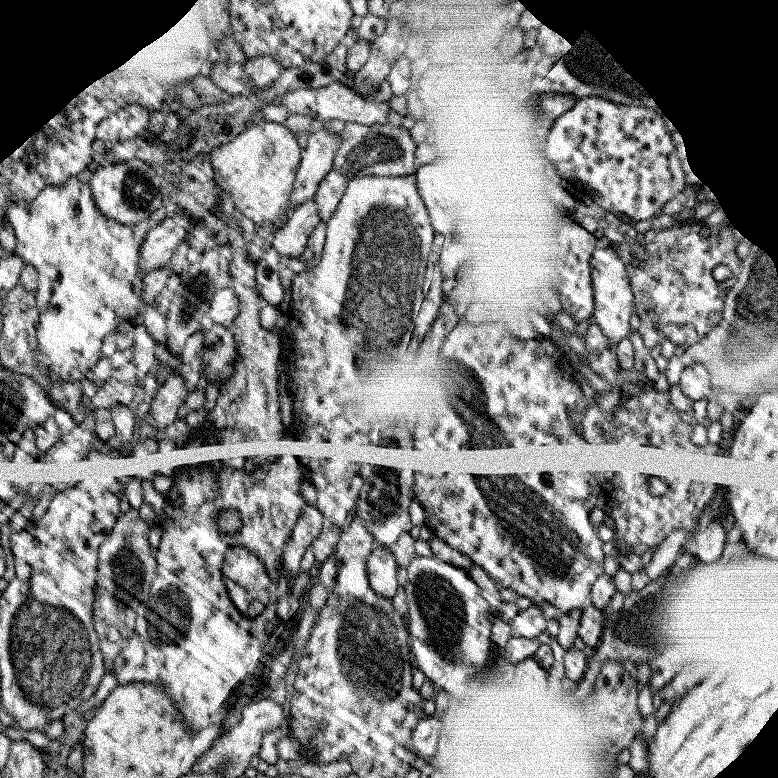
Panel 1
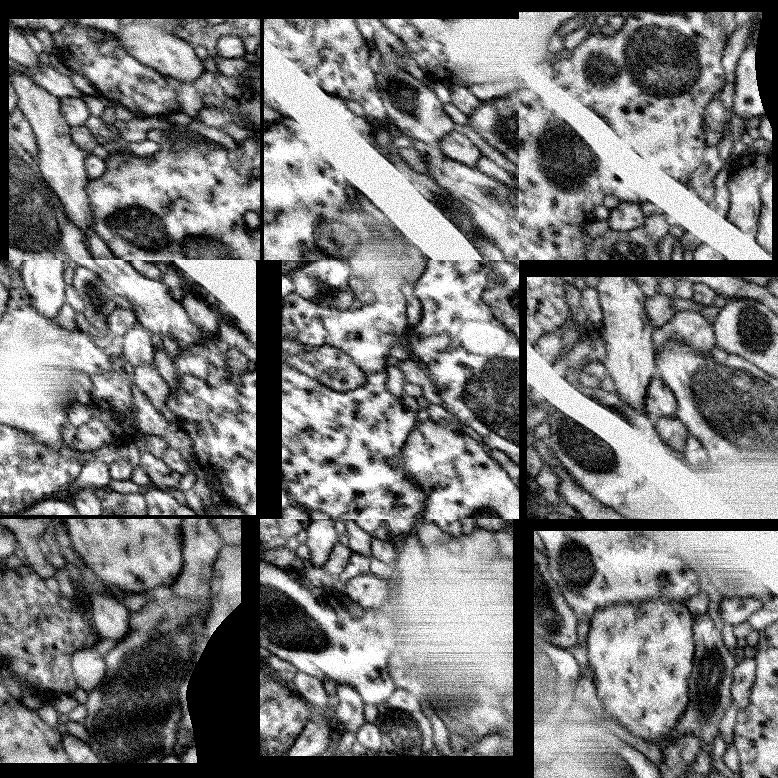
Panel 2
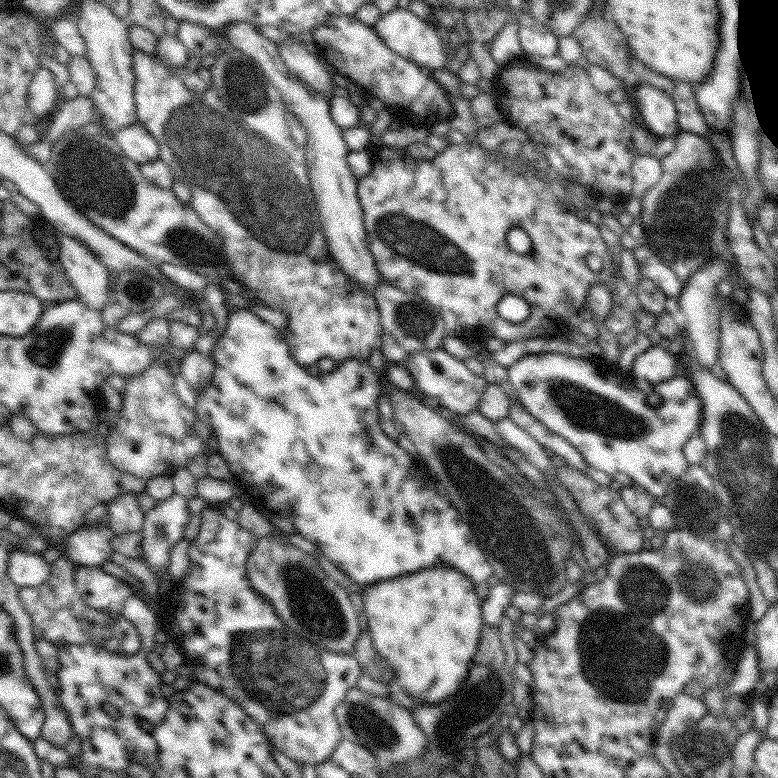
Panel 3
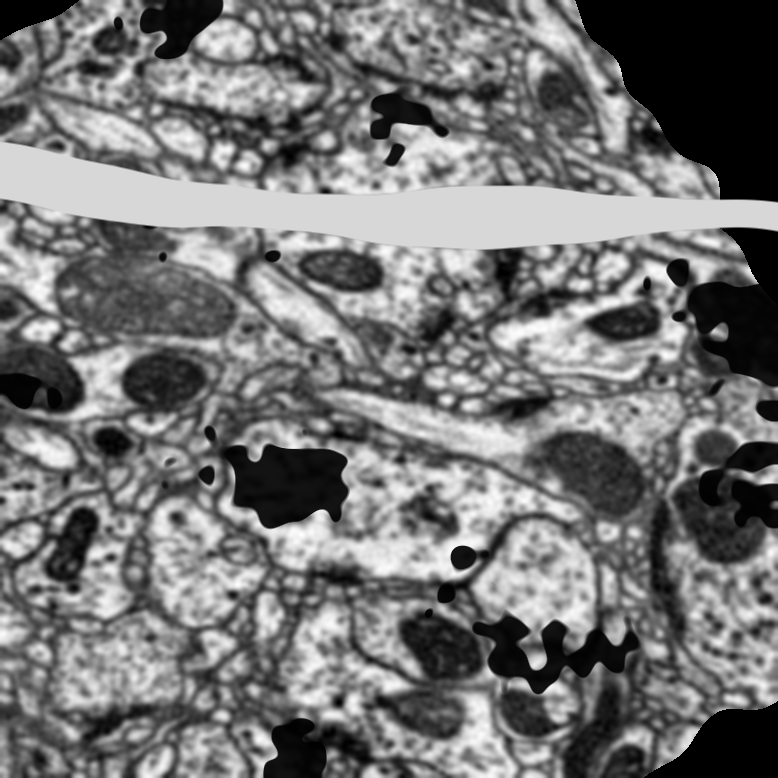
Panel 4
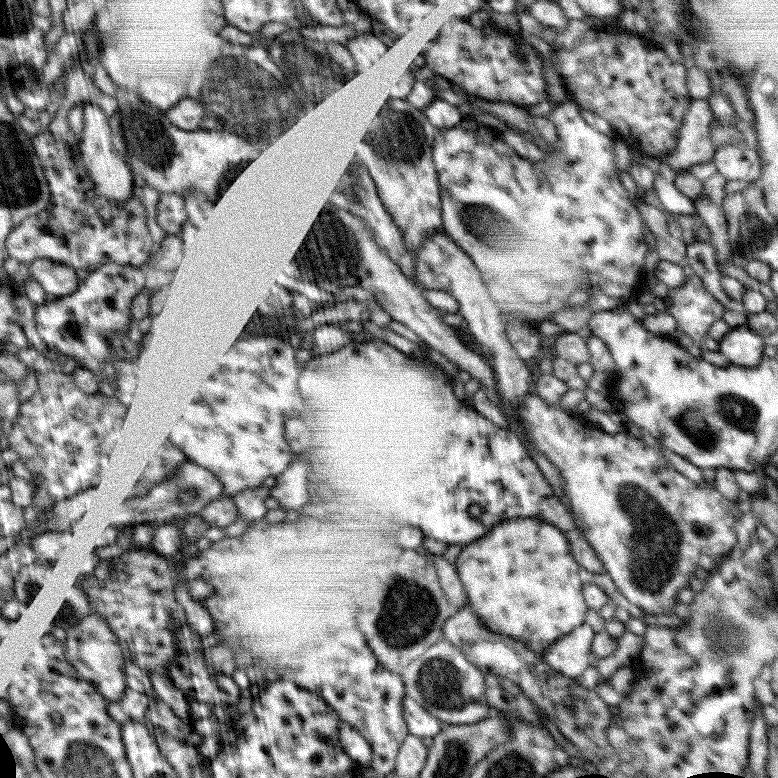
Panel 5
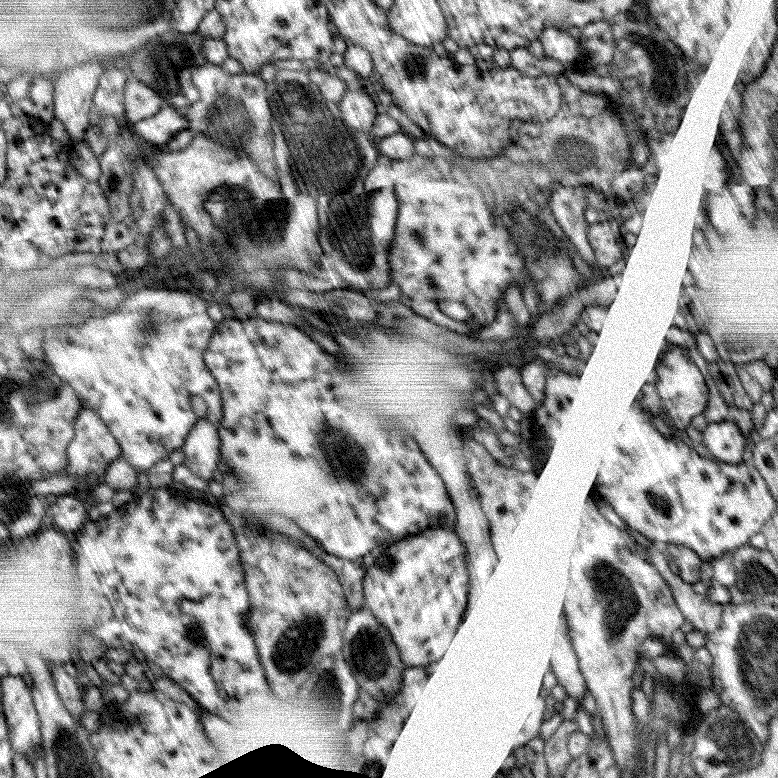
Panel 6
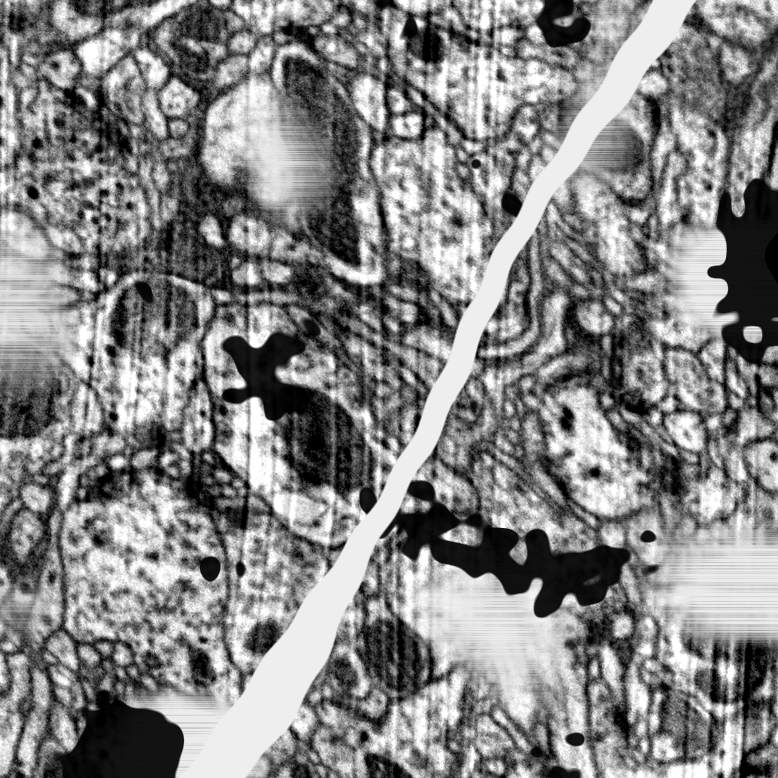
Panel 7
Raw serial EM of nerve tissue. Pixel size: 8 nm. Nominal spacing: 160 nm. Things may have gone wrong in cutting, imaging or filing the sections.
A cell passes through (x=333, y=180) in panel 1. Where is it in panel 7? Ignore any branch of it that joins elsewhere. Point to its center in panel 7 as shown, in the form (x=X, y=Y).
(x=157, y=74)

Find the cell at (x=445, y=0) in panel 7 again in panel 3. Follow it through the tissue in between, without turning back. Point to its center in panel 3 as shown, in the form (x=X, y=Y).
(x=406, y=34)

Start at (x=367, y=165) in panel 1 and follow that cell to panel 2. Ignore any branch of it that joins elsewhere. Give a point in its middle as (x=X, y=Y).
(x=695, y=329)

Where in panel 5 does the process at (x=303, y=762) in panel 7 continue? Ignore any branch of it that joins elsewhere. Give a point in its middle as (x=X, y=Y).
(x=414, y=755)

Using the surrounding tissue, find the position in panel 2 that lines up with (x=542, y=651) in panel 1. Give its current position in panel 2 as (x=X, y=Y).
(x=353, y=561)

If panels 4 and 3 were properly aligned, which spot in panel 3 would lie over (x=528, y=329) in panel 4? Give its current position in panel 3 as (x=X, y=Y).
(x=553, y=374)

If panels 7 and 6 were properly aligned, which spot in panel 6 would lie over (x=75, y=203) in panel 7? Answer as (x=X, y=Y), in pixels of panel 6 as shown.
(x=36, y=217)

